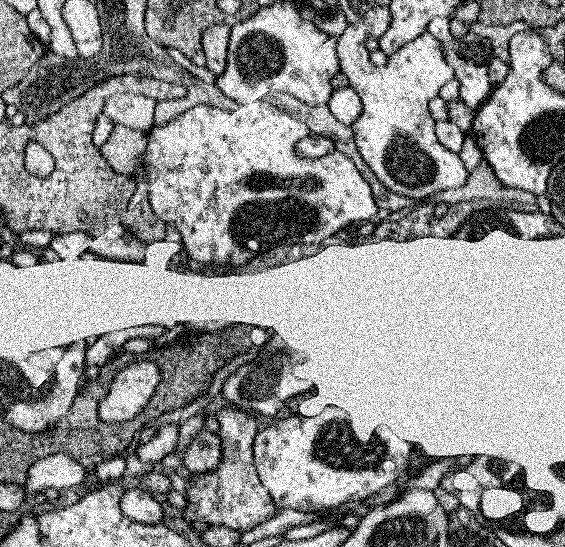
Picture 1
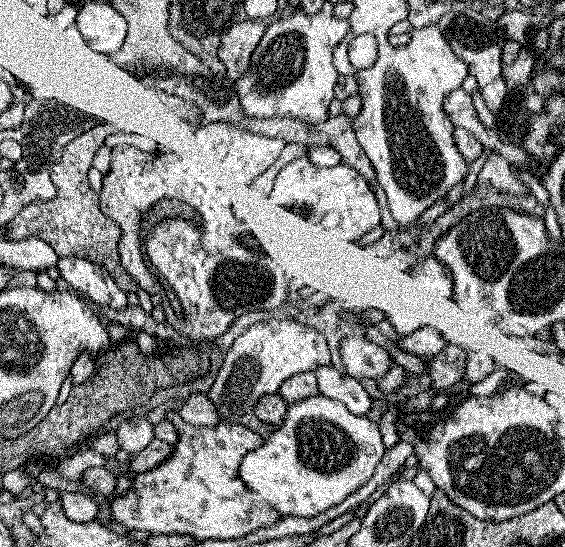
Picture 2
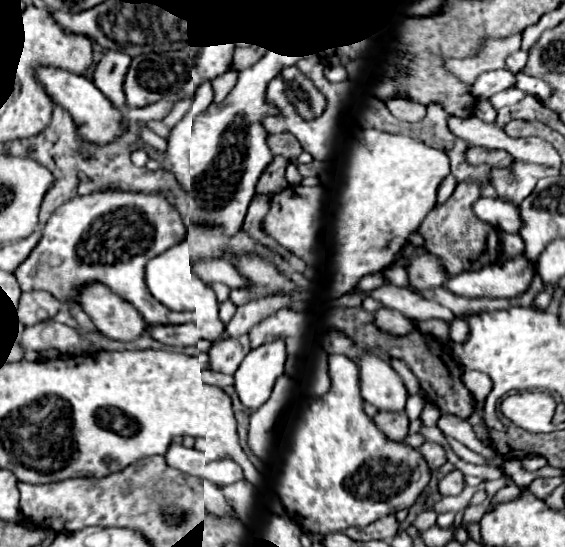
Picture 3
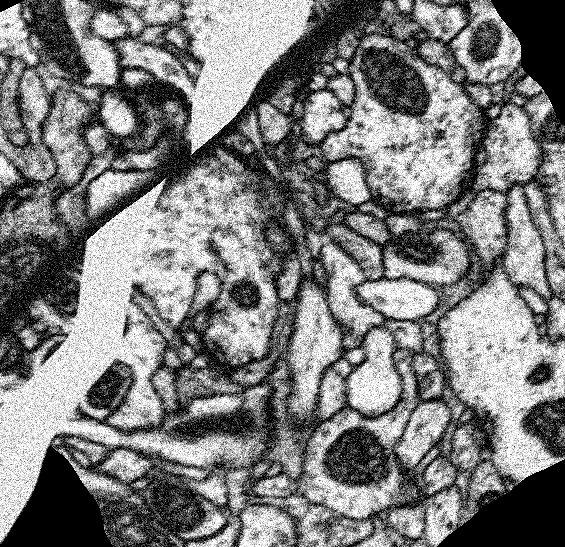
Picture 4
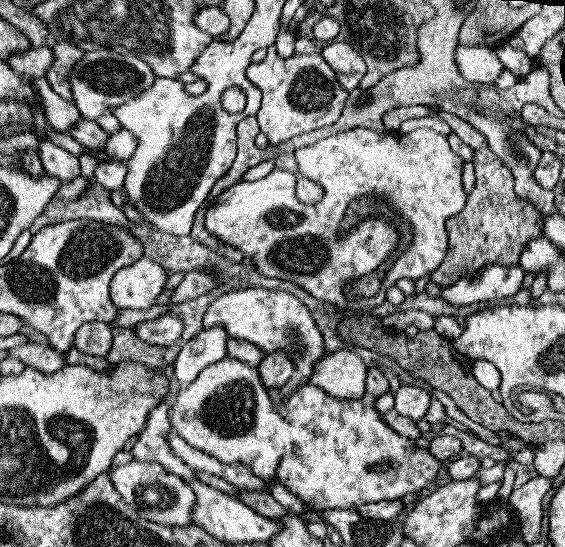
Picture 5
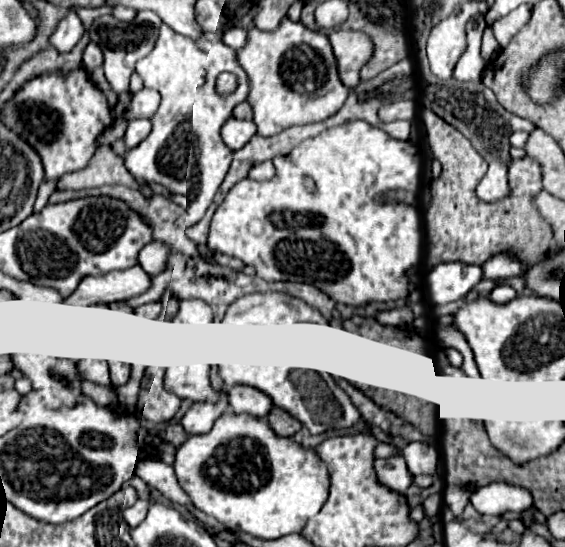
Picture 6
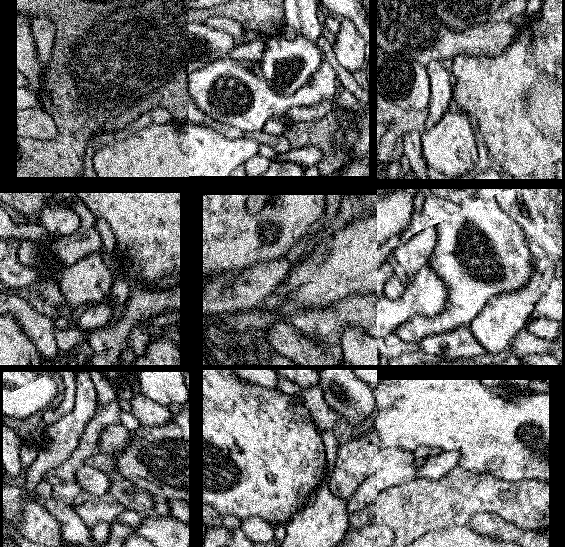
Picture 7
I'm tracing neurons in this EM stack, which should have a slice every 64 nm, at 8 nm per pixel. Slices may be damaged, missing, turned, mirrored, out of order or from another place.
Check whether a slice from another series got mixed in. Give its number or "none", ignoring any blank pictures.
none

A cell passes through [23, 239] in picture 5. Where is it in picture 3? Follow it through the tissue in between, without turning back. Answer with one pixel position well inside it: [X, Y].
[12, 254]

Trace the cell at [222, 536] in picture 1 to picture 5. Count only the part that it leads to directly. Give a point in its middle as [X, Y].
[385, 510]

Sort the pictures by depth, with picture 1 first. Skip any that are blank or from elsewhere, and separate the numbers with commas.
1, 6, 2, 5, 3, 4, 7

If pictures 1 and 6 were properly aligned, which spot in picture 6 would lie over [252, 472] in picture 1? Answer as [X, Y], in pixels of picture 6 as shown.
[332, 495]

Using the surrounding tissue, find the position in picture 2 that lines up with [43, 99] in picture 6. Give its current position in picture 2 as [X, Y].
[559, 104]

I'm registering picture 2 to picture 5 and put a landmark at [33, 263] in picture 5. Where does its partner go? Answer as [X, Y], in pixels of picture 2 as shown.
[540, 257]

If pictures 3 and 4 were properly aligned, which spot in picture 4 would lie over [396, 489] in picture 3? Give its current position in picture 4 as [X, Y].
[398, 67]

